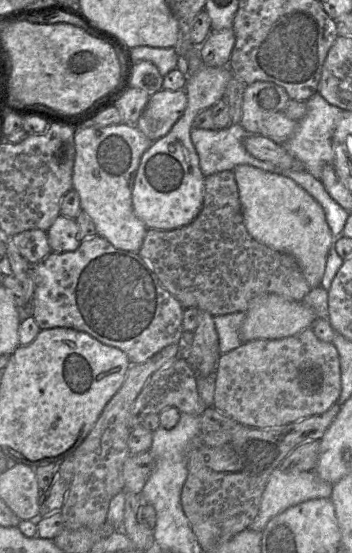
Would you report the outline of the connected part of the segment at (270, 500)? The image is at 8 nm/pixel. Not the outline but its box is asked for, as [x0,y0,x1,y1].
[249,469,333,532]

